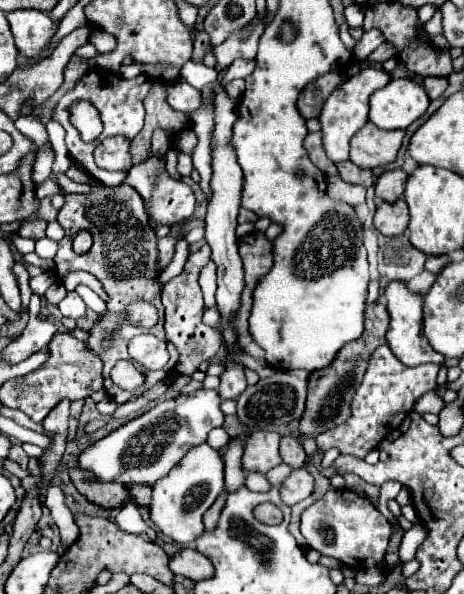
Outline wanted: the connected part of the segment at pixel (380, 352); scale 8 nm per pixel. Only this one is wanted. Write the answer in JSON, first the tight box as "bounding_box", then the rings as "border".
{"bounding_box":[317,345,439,459],"border":[[[387,345],[377,347],[371,355],[365,379],[353,397],[353,403],[351,403],[353,417],[345,423],[337,425],[335,429],[321,433],[317,437],[317,447],[321,451],[335,447],[335,449],[339,449],[341,455],[353,455],[353,457],[365,459],[365,455],[369,451],[373,451],[393,431],[393,427],[397,427],[397,423],[409,415],[409,411],[413,411],[415,401],[423,393],[435,389],[437,371],[439,371],[439,365],[435,365],[435,363],[427,363],[421,367],[405,367],[391,353],[391,349]]]}

